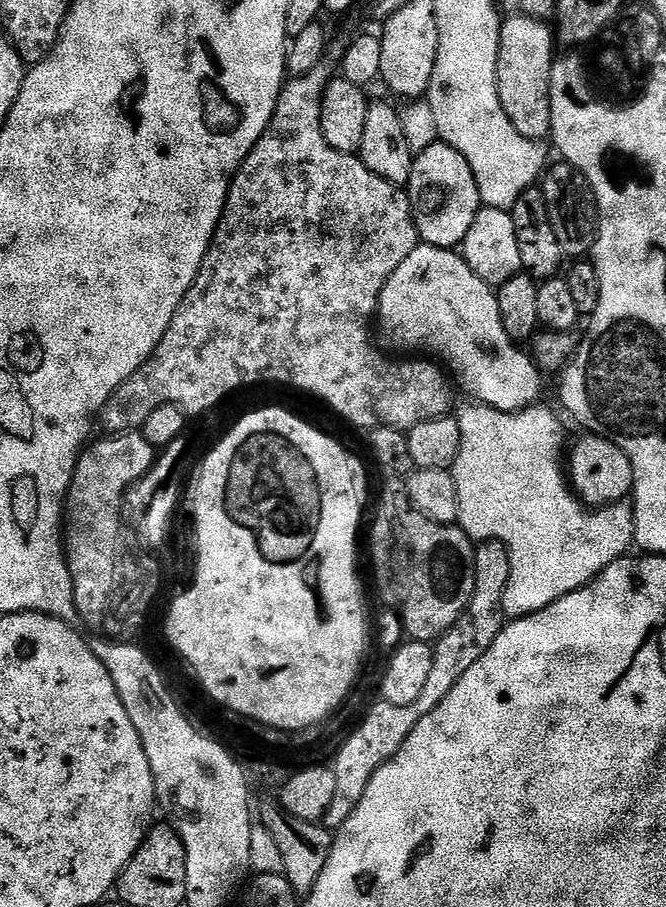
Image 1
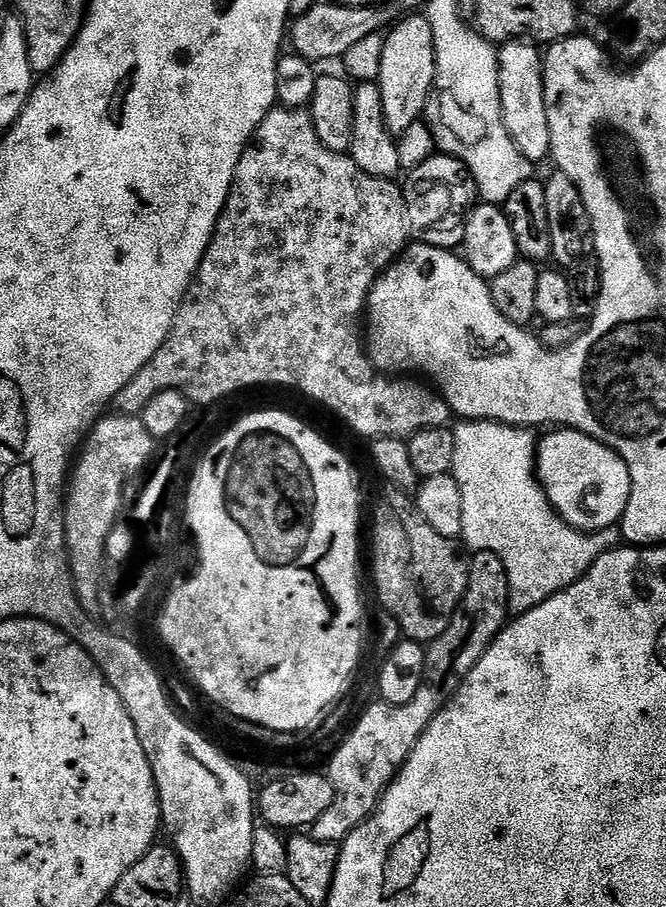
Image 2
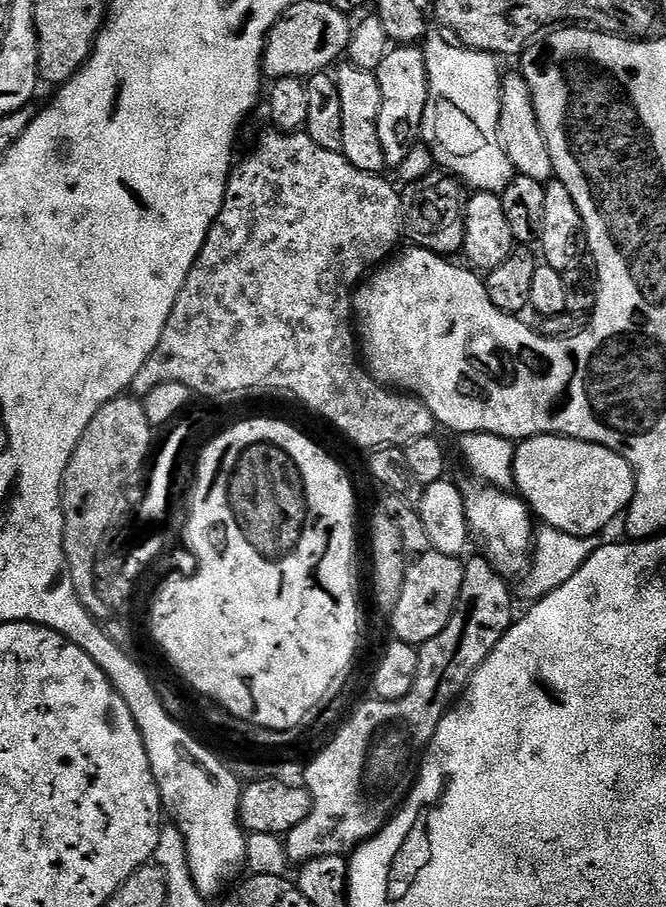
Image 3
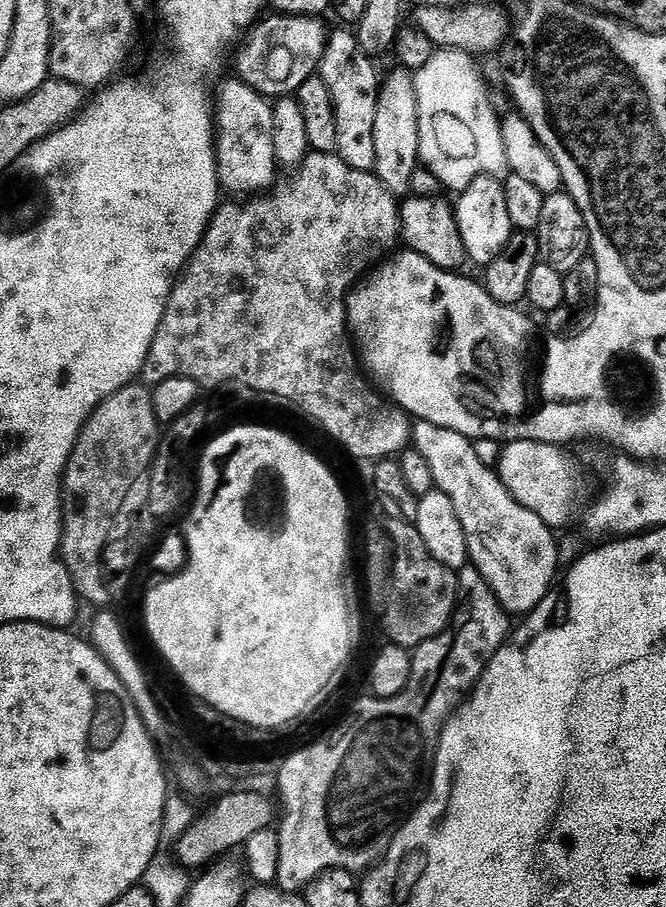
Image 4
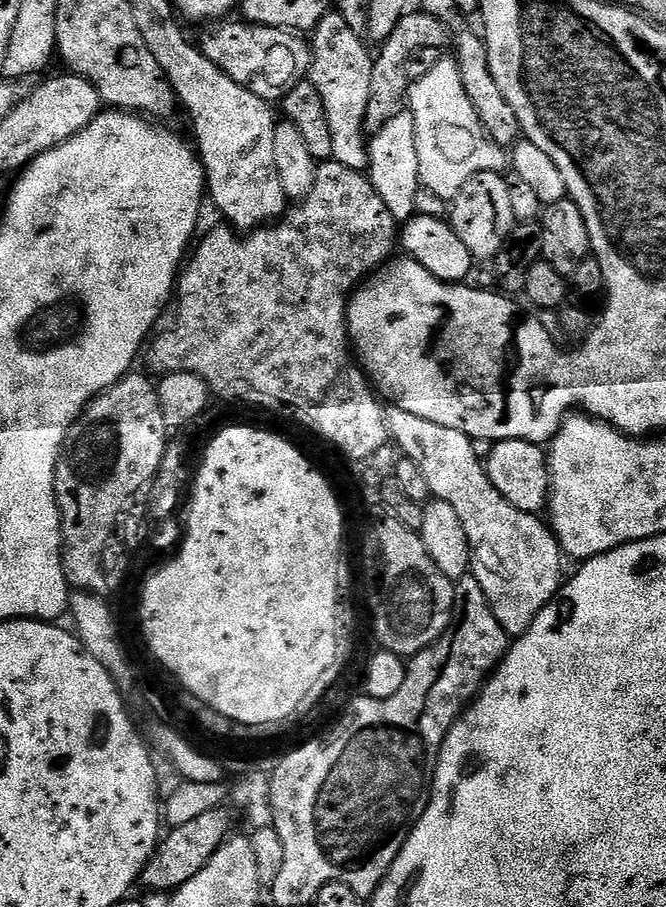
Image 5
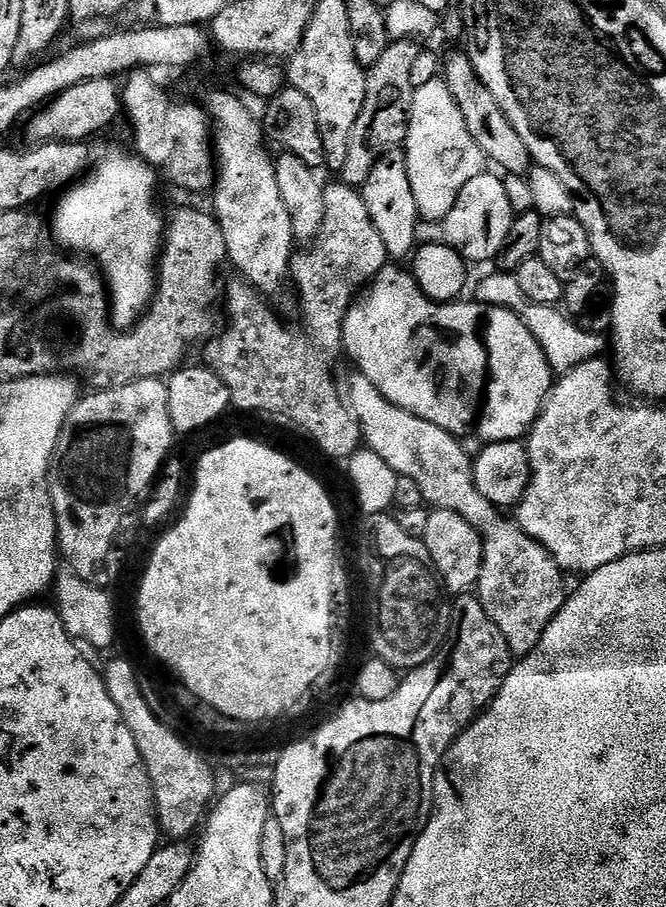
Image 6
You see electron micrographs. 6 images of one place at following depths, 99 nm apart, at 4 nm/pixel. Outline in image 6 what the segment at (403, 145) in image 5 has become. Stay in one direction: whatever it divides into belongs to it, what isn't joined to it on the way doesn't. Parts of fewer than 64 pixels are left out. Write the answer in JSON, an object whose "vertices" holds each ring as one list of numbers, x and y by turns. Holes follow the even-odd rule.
{"vertices":[[403,151,387,152,376,163,374,170,370,170,370,178,366,178,362,185,362,195,366,202,366,210,370,210,370,218,386,246,389,257,396,262,407,261,417,247,415,226,422,217,418,210,418,202,414,202,414,190,410,186]]}

